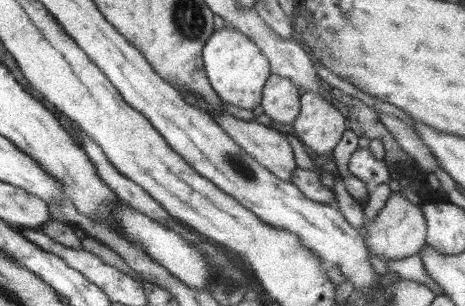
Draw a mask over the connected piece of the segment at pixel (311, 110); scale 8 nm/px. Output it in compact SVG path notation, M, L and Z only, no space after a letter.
M310 91L300 96L300 105L292 123L297 138L318 155L332 153L346 130L344 111Z

